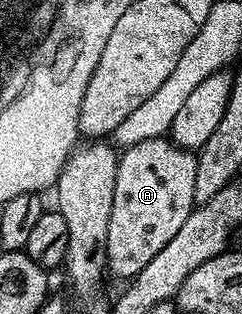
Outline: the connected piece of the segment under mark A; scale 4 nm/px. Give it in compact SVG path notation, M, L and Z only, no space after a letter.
M157 137L156 139L144 139L144 143L136 143L135 145L127 145L121 150L118 158L118 166L116 167L116 191L112 191L112 219L108 223L108 243L106 244L106 268L109 276L126 277L125 279L133 279L137 277L139 271L144 267L148 267L150 260L172 240L172 235L176 235L176 231L180 231L180 226L184 224L184 219L188 219L188 215L195 207L196 195L196 163L197 156L189 149L179 149L173 141L166 137Z

